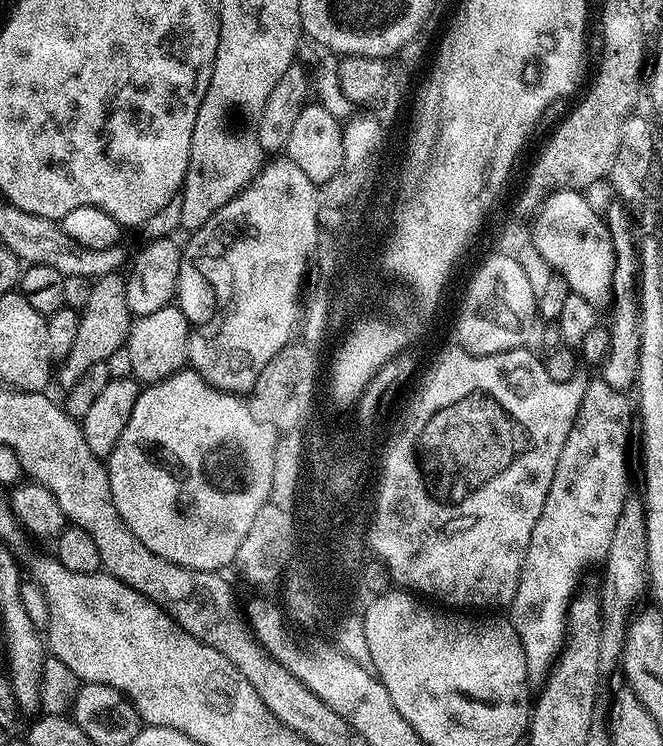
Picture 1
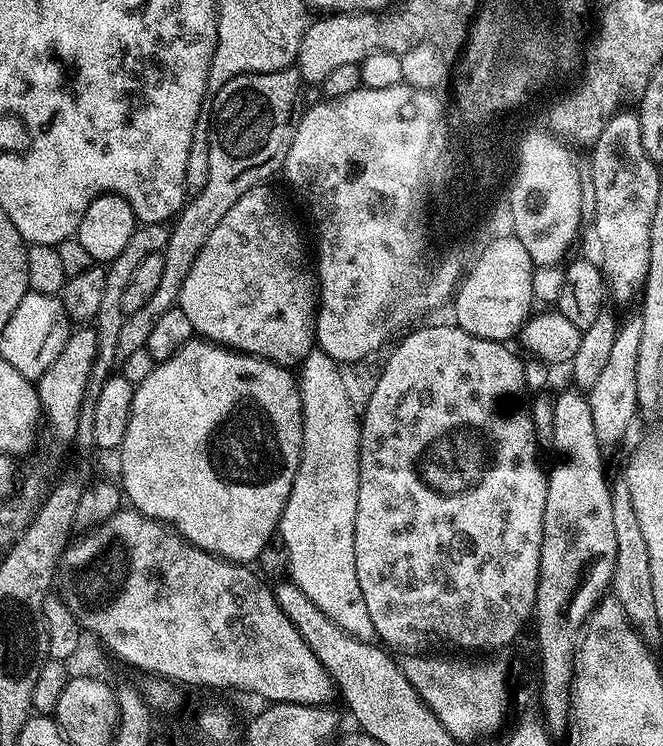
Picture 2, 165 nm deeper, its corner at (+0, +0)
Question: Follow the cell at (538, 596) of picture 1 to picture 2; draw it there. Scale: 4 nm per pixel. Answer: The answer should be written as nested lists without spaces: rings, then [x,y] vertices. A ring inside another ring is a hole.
[[[632,314],[628,321],[619,325],[614,346],[608,355],[606,367],[594,386],[587,389],[590,418],[593,419],[594,434],[601,446],[616,444],[624,436],[624,431],[632,424],[638,409],[638,338],[642,338],[642,322],[639,315]]]

